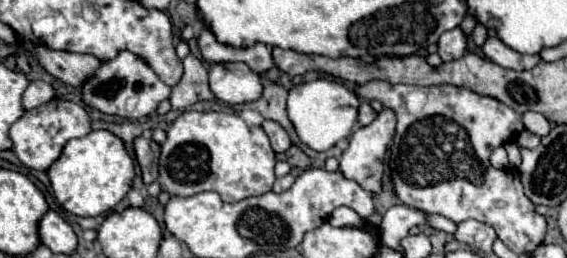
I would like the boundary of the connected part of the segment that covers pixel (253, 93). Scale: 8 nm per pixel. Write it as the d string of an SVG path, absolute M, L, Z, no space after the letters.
M212 64L210 90L226 104L246 104L262 96L262 84L256 72L244 66L244 72L232 70L228 64Z

